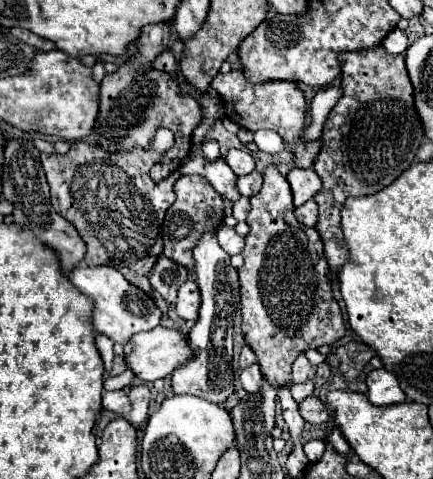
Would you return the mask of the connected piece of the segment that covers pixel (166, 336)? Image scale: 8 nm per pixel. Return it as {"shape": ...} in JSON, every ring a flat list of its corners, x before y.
{"shape":[[154,327,132,337,132,351,124,355,126,367,144,383,164,379,180,363,190,359,190,347,178,329]]}

